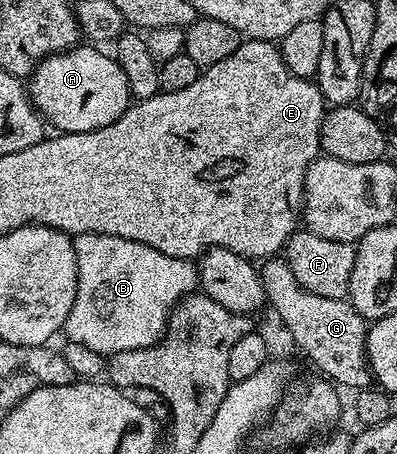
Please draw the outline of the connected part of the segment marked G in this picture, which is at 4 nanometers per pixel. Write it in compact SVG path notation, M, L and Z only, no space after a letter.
M281 255L267 256L261 261L260 275L269 307L274 307L275 314L290 331L295 346L323 371L325 379L338 386L366 386L371 383L370 361L366 358L368 321L355 310L349 299L320 298L320 294L304 290Z

